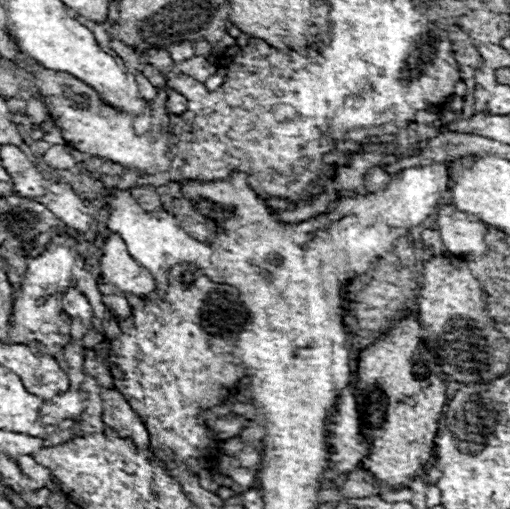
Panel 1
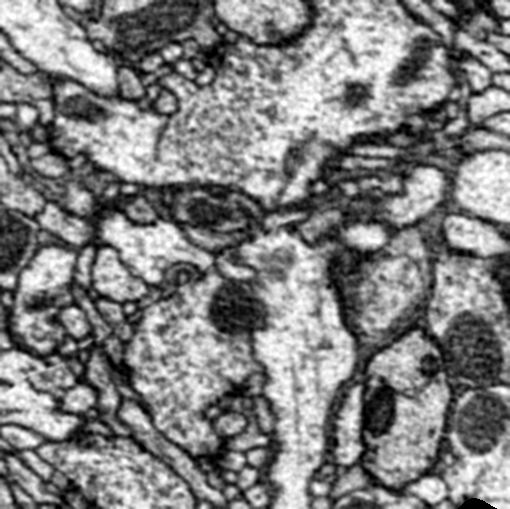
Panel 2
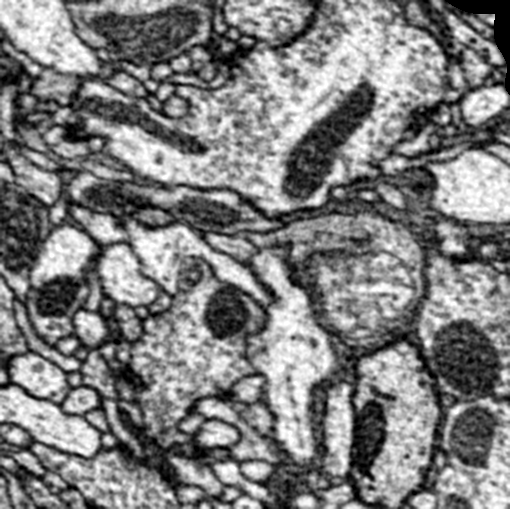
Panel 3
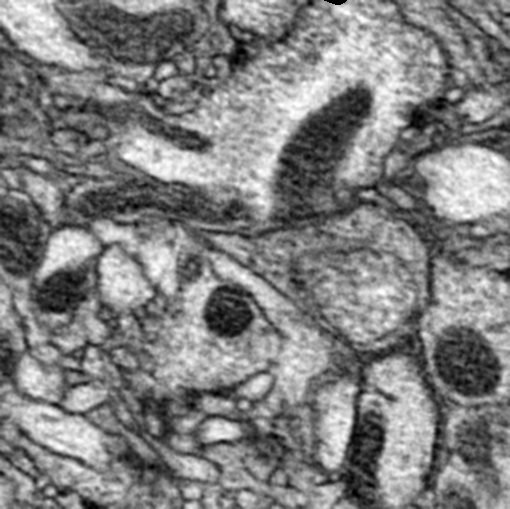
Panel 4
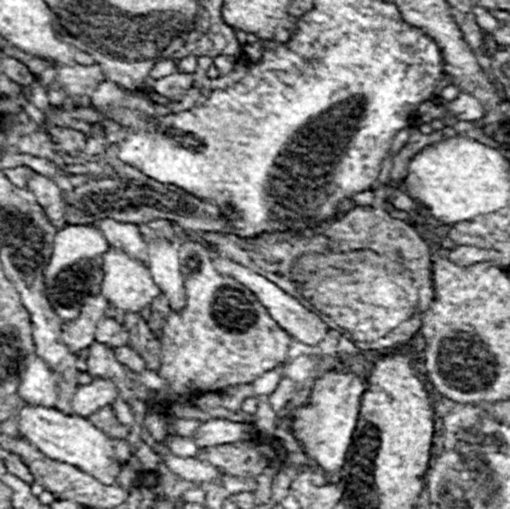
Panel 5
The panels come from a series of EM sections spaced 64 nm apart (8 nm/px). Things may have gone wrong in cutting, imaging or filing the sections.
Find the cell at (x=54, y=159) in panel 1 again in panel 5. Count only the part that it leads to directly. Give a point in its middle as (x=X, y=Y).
(x=97, y=145)

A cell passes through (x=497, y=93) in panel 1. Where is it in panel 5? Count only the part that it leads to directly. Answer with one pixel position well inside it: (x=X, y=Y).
(x=466, y=107)

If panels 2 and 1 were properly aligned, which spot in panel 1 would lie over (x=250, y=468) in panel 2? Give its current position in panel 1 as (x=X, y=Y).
(x=245, y=473)

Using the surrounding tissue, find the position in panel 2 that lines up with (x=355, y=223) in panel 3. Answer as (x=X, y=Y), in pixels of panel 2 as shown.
(x=364, y=219)

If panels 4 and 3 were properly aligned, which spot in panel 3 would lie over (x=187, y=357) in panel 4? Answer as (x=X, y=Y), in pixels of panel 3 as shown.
(x=188, y=359)

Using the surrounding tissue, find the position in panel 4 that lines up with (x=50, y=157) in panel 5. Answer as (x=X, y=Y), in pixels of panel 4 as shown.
(x=50, y=158)

